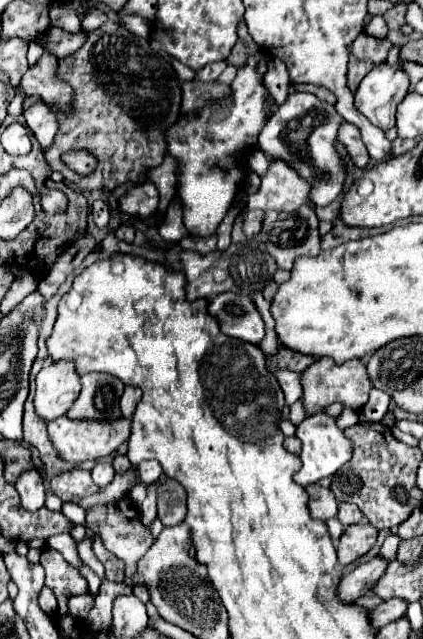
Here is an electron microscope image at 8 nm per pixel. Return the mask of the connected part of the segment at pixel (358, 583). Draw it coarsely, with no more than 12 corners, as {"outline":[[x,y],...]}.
{"outline":[[375,557],[337,587],[341,603],[355,603],[385,571],[387,561]]}

